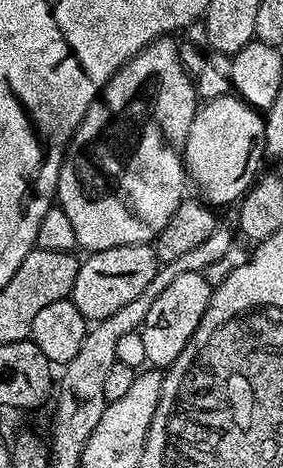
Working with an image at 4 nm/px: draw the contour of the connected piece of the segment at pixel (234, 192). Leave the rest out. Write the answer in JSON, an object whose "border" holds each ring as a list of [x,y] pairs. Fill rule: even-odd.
{"border":[[[234,95],[223,96],[219,98],[213,98],[212,101],[204,100],[202,104],[196,108],[195,118],[193,123],[189,123],[189,135],[187,136],[187,142],[183,148],[183,164],[187,166],[187,175],[190,184],[196,185],[199,188],[198,196],[202,198],[206,204],[212,207],[220,207],[219,205],[227,205],[232,201],[232,203],[238,202],[242,198],[243,194],[255,184],[257,178],[260,176],[261,168],[259,169],[259,164],[262,163],[263,157],[267,153],[267,144],[265,143],[265,117],[260,110],[254,109],[252,105],[245,104],[239,97]]]}

